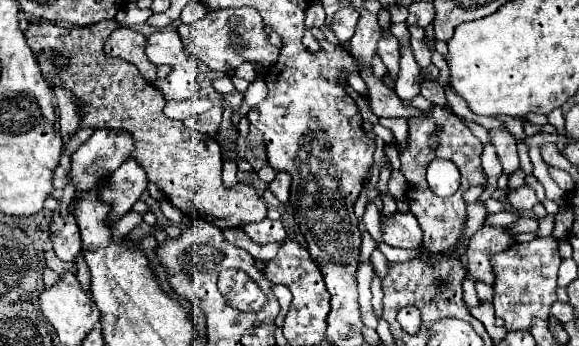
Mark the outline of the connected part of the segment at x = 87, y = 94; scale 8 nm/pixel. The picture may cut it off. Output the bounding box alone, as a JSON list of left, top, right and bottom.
[25,19,267,229]

